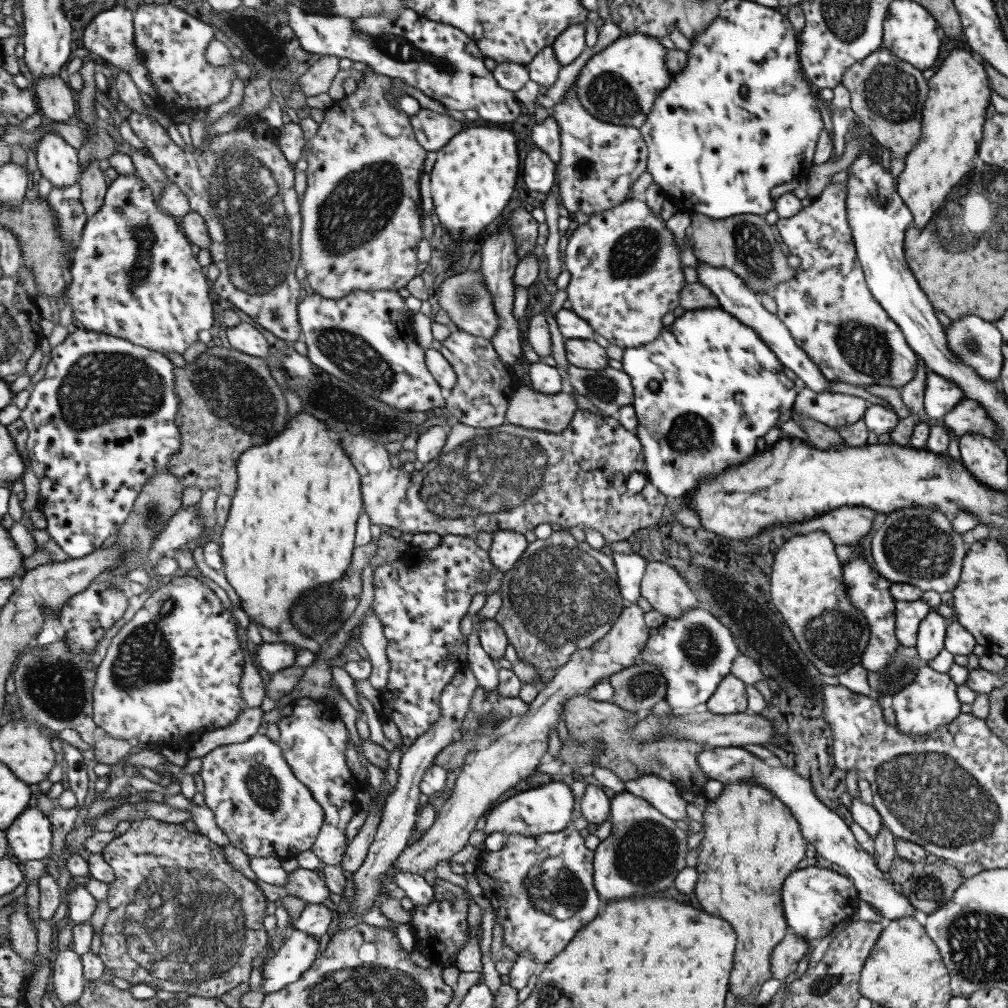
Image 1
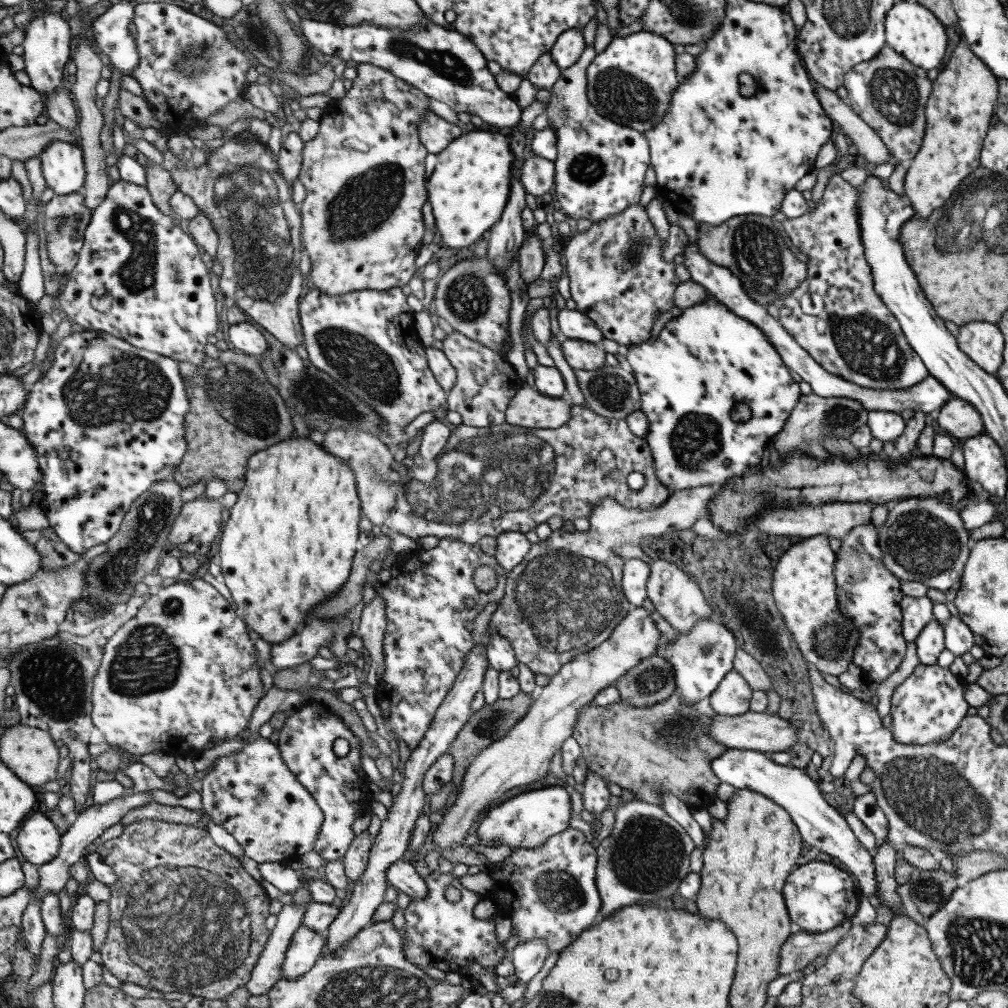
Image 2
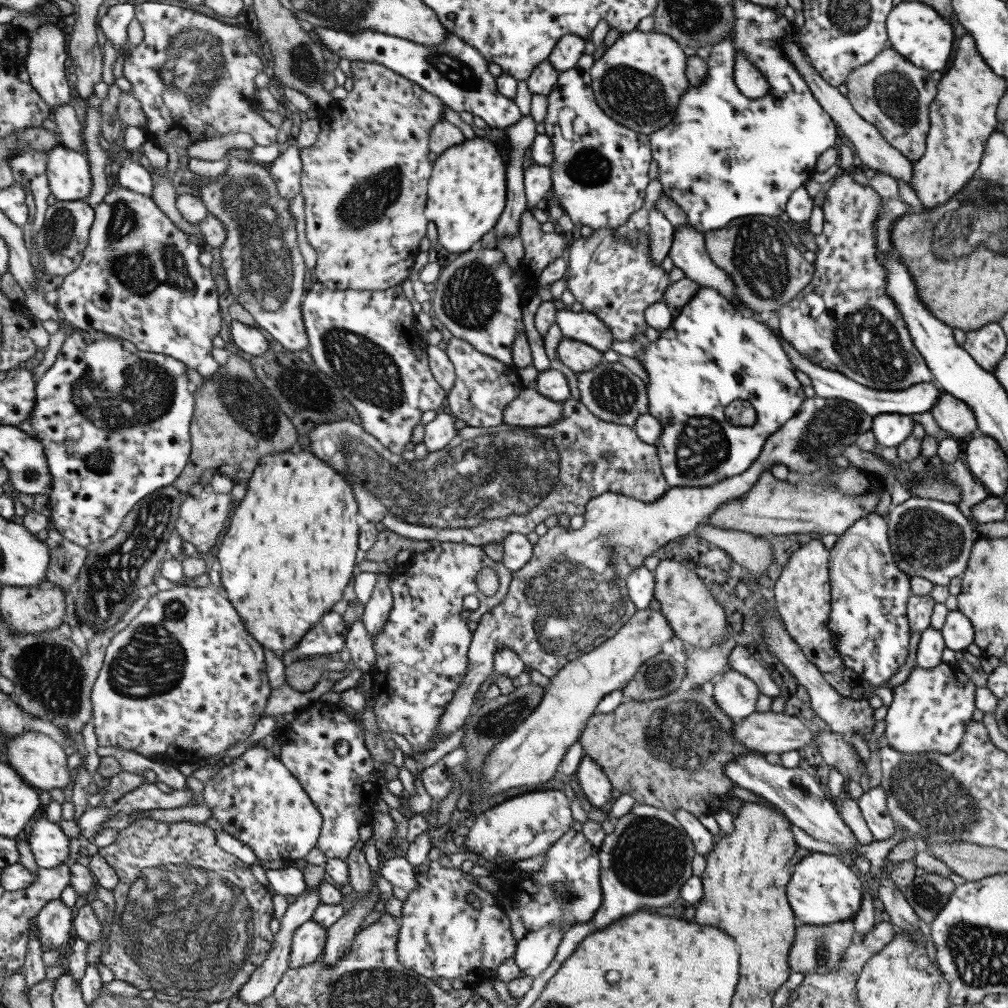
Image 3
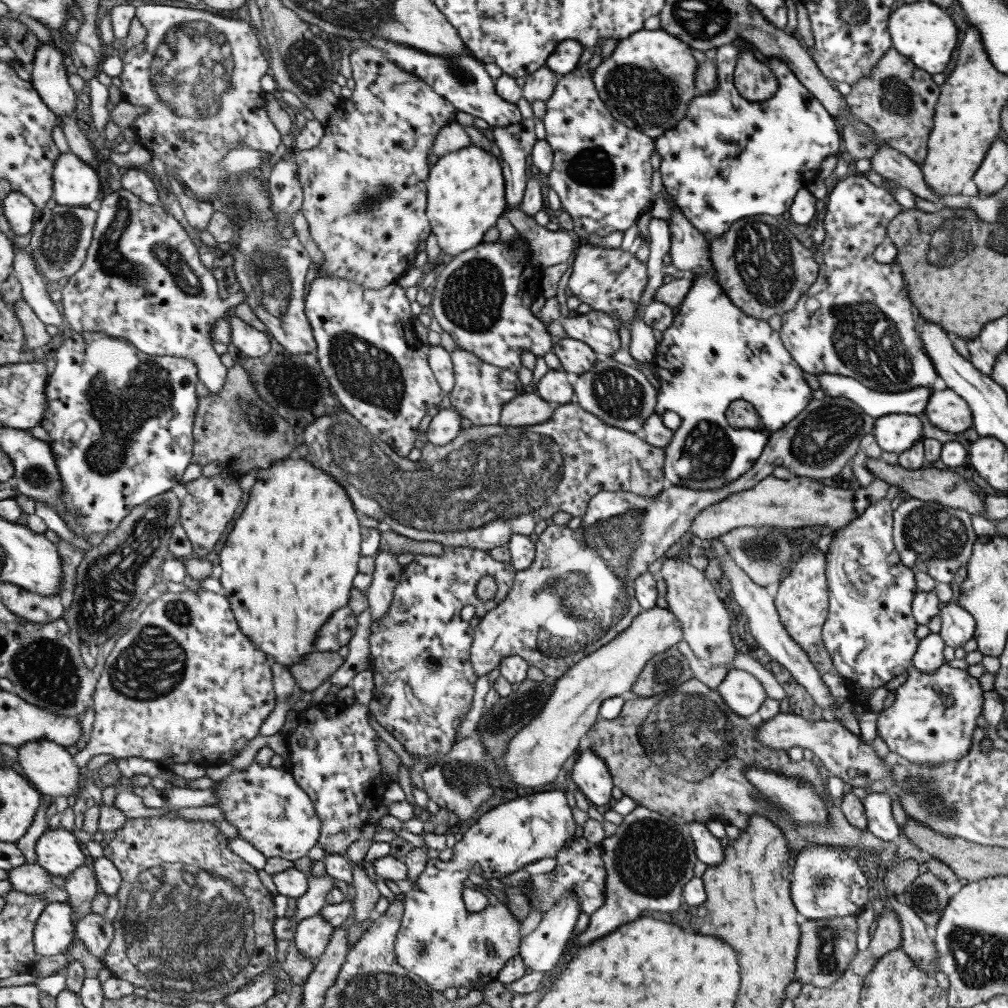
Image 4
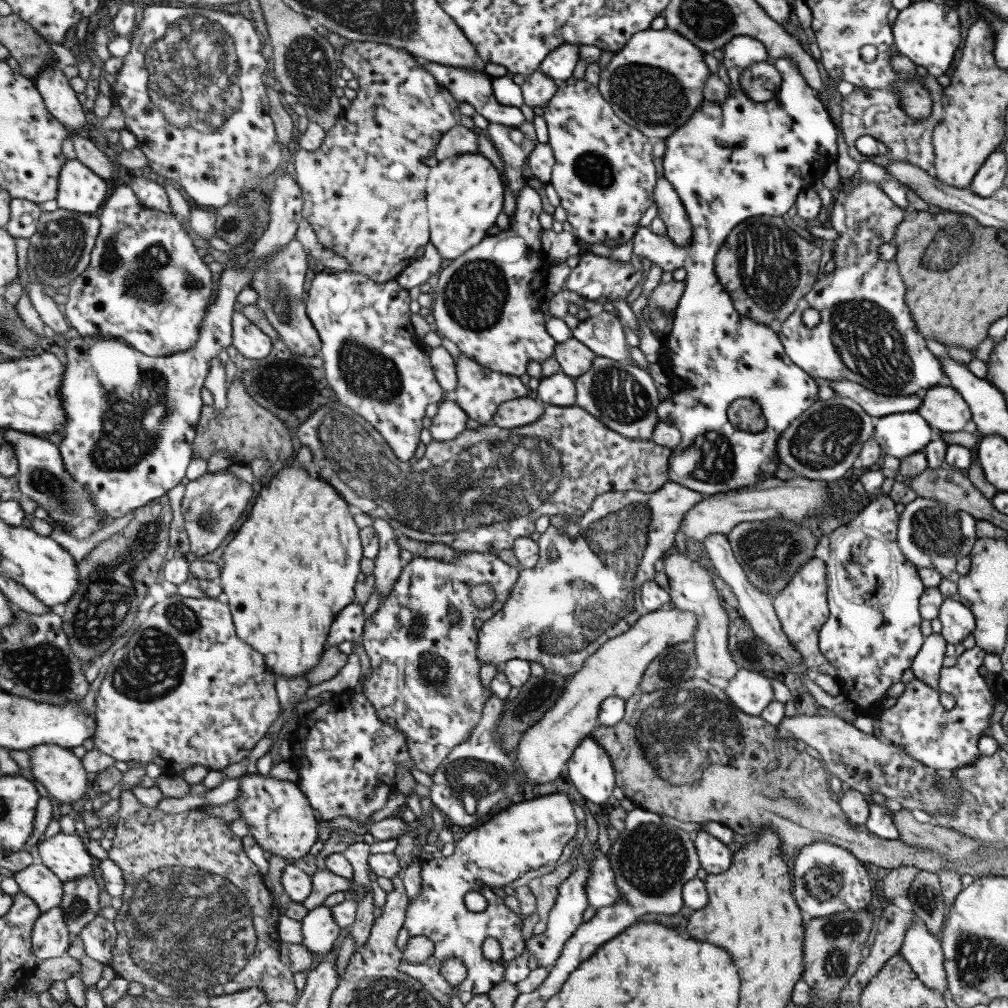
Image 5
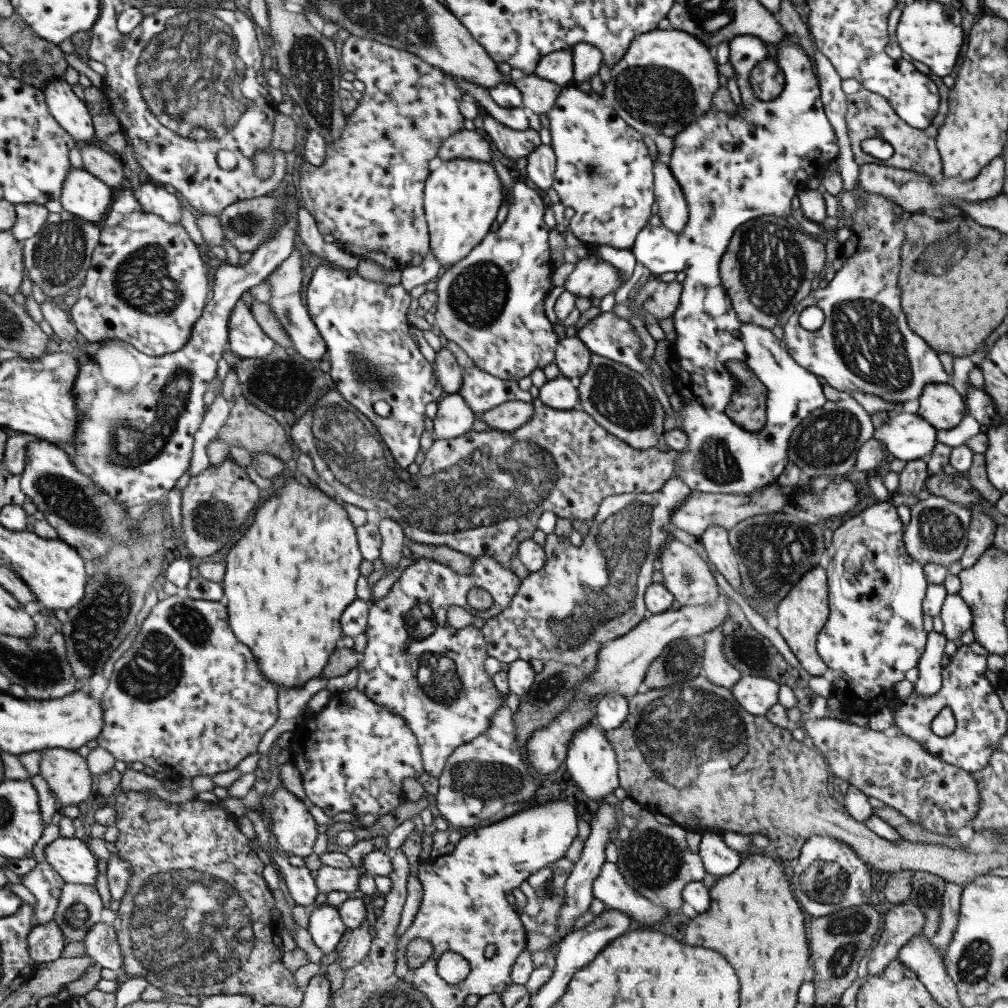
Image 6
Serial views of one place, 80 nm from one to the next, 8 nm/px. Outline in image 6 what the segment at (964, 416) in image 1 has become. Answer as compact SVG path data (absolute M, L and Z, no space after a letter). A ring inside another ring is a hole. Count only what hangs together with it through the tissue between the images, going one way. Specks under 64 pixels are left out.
M928 384L918 396L919 415L935 430L955 428L966 414L961 395L951 384Z

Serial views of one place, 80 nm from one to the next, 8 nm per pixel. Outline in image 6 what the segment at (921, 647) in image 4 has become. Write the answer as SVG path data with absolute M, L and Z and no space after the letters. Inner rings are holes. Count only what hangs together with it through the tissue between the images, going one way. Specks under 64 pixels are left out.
M929 632L926 636L926 643L923 652L917 659L917 680L913 684L915 690L915 699L929 699L933 693L939 690L941 686L941 655L948 645L942 634Z

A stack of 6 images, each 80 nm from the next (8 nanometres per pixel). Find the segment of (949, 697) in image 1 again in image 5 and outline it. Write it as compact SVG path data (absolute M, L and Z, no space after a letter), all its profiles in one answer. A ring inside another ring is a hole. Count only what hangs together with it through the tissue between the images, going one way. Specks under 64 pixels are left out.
M974 646L956 657L955 665L939 669L938 688L951 694L955 701L954 707L948 711L943 710L939 704L939 693L919 682L917 677L904 684L904 690L895 699L893 706L879 709L878 736L896 744L913 760L923 762L929 769L948 773L973 764L980 755L976 749L977 740L989 731L989 715L994 695L997 695L995 691L987 689L984 677L977 673L985 655L986 652Z

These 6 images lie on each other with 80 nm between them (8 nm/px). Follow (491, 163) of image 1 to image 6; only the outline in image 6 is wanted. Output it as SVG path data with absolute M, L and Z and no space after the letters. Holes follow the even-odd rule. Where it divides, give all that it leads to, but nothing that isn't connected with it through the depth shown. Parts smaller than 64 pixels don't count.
M475 159L441 161L425 179L422 193L428 226L428 248L442 266L460 261L473 246L481 242L504 201L502 186L493 167Z

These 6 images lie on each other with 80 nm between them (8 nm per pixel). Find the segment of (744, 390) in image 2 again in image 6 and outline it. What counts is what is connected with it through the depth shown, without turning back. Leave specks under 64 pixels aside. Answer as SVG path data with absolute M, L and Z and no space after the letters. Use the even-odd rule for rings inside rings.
M742 35L733 37L728 42L728 46L728 62L731 64L731 68L733 69L733 79L735 79L737 89L739 89L740 92L741 107L737 107L737 110L733 114L711 108L707 113L701 114L700 117L697 117L693 122L690 122L689 126L672 136L673 150L671 150L671 156L669 156L669 162L667 162L666 165L670 168L673 178L676 180L676 183L679 185L679 188L683 193L683 198L685 199L688 210L687 222L685 223L683 230L680 230L680 232L671 232L671 230L667 230L667 228L662 224L661 226L651 226L651 224L647 223L636 234L630 251L633 253L636 262L640 262L644 266L645 270L647 270L651 275L658 276L664 272L677 273L680 270L685 274L679 297L680 301L677 303L675 310L671 314L675 333L675 341L672 343L672 349L675 354L674 362L676 362L678 366L677 374L674 376L674 380L671 384L673 386L674 393L679 396L682 402L679 411L674 413L675 426L687 435L687 446L685 446L684 451L678 451L677 456L675 457L673 475L691 491L715 494L737 494L738 497L749 498L751 494L755 494L757 490L761 490L763 486L771 486L776 482L777 476L781 474L781 470L783 470L783 467L788 462L787 449L791 431L800 423L802 418L809 416L811 412L818 409L826 399L823 397L823 393L821 393L822 384L817 381L817 377L814 374L811 374L808 370L801 368L801 366L799 366L789 356L784 343L777 339L769 329L764 329L754 324L743 324L742 322L739 322L739 319L736 317L736 314L732 309L730 298L727 296L727 293L725 293L723 286L720 284L718 264L721 255L725 252L733 231L740 224L743 224L752 218L765 215L790 218L791 198L796 195L796 192L805 188L805 183L809 178L812 176L822 175L822 173L827 170L827 166L829 166L831 160L836 159L838 156L839 148L836 144L837 138L833 132L832 126L829 124L828 118L825 116L824 110L822 109L820 91L813 63L809 56L803 52L801 47L793 42L793 39L790 38L789 41L783 40L781 41L781 44L777 45L776 63L777 66L779 66L779 69L781 69L781 73L783 73L785 84L783 86L783 90L781 90L781 92L770 101L759 100L754 95L754 92L751 91L748 80L749 72L753 69L753 66L768 56L764 43L759 38L750 35ZM728 360L739 360L739 362L744 362L747 365L747 368L750 368L750 371L757 377L757 380L760 380L760 383L767 389L765 401L766 423L761 431L747 432L740 426L737 426L734 422L731 422L724 413L724 408L729 402L730 396L734 393L734 390L736 390L736 380L726 371L725 363Z

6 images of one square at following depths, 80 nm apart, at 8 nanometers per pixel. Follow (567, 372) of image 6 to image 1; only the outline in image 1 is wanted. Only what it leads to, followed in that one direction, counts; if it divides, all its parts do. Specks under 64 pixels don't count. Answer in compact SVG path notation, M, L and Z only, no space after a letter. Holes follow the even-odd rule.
M566 339L564 352L568 364L577 368L597 371L608 366L605 349L588 339Z

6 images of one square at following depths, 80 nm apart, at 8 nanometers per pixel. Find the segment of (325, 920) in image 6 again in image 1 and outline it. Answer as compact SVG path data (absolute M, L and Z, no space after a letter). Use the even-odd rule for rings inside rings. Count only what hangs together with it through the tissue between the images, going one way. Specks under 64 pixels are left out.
M292 929L274 955L263 963L265 978L259 991L267 995L298 981L319 957L323 941Z

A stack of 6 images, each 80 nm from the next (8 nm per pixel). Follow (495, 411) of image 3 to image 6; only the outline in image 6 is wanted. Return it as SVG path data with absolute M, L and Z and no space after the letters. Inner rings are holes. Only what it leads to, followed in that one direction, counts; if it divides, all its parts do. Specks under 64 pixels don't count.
M475 365L462 370L462 383L456 393L474 412L475 418L505 401L532 402L529 391L521 390L516 380L501 380Z

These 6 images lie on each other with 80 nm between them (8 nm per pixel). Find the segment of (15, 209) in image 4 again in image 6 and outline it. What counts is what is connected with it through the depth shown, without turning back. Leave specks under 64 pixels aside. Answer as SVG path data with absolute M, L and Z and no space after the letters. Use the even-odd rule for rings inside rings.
M34 202L14 205L16 206L17 222L11 231L24 242L33 238L43 228L50 212L43 204Z

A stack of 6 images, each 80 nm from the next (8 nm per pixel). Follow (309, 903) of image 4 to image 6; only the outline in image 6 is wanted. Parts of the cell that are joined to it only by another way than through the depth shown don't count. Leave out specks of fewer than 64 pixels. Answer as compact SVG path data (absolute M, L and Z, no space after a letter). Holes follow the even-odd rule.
M321 865L315 873L314 883L318 892L326 894L331 890L335 890L350 895L358 894L360 870L356 870L356 868L351 867L347 870L339 870L338 868Z

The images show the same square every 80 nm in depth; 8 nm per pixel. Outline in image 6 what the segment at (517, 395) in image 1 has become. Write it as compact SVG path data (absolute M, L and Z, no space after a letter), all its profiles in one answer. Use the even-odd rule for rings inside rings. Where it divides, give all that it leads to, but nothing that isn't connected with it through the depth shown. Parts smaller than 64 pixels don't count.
M510 400L486 410L478 419L491 429L509 432L524 425L532 414L532 403Z

